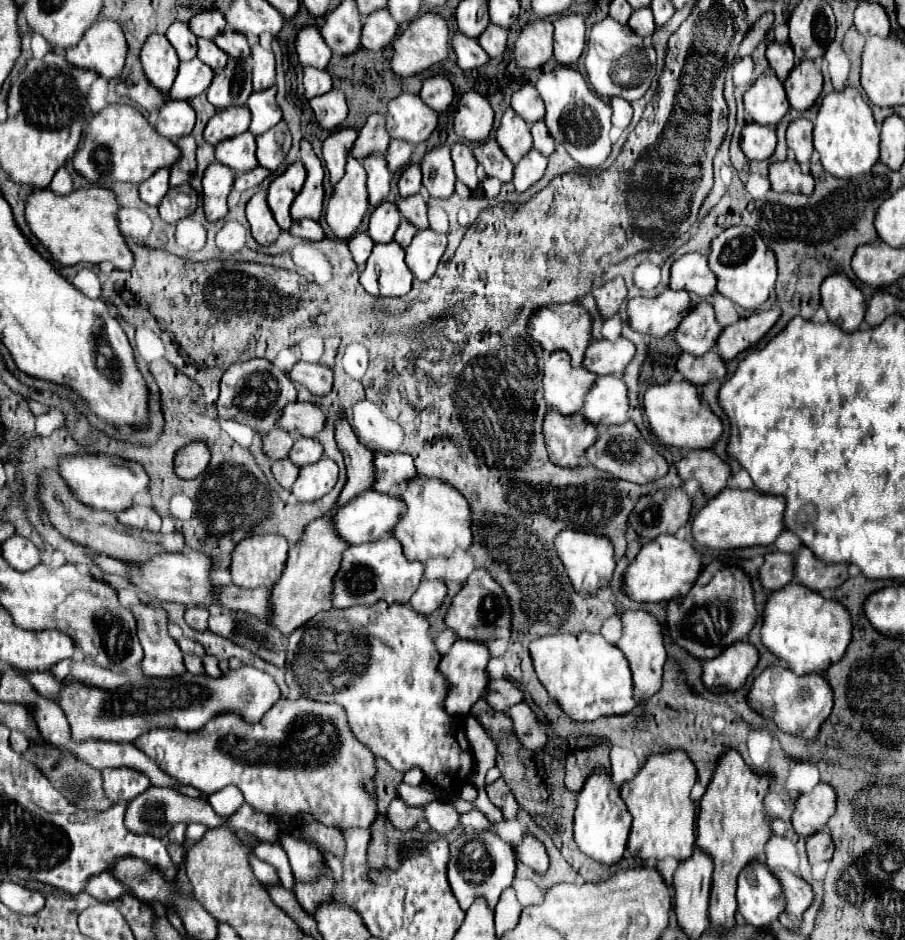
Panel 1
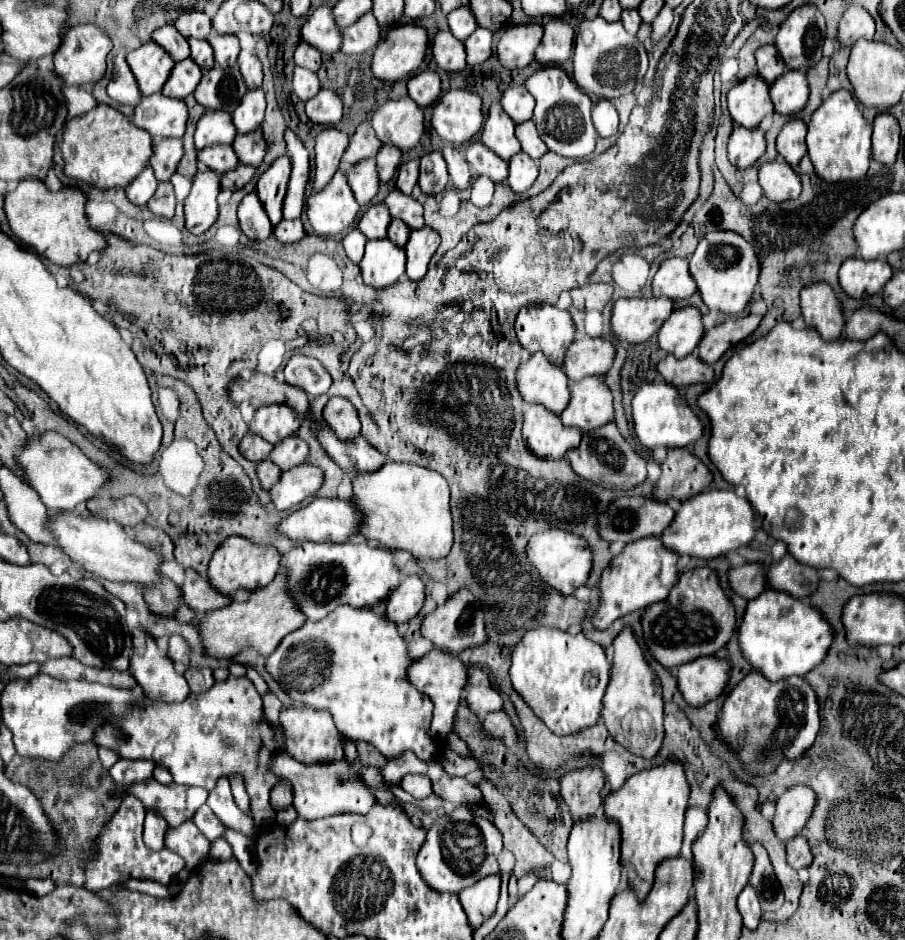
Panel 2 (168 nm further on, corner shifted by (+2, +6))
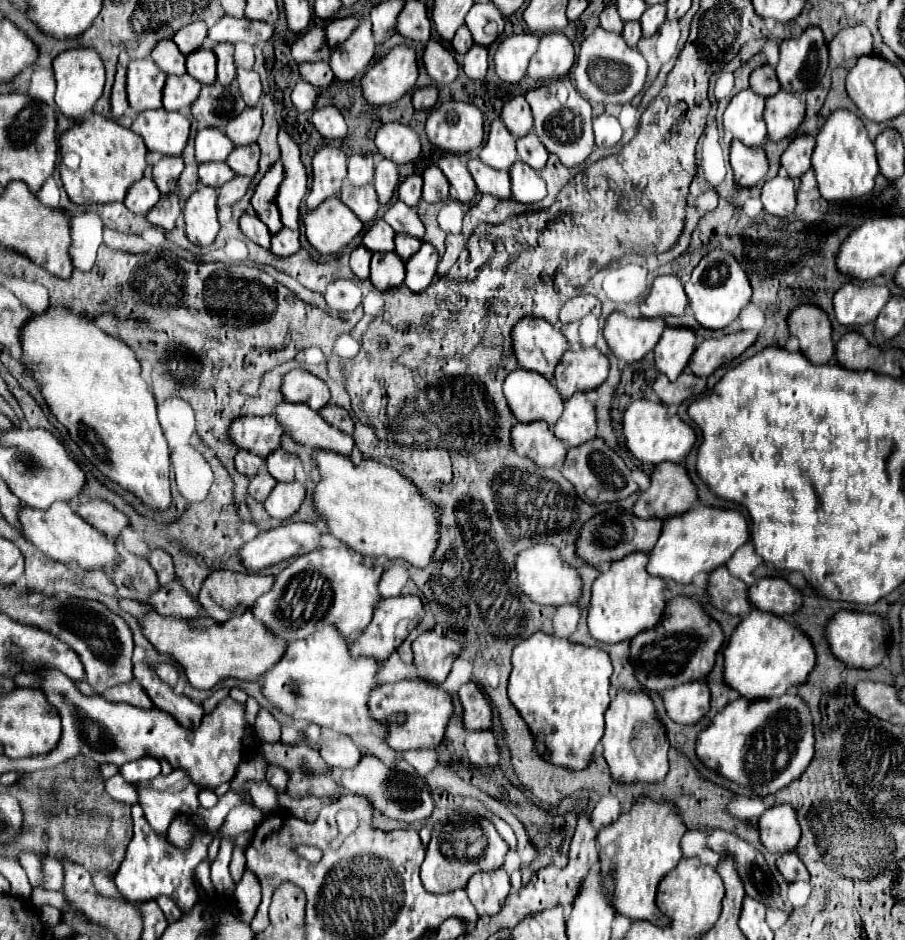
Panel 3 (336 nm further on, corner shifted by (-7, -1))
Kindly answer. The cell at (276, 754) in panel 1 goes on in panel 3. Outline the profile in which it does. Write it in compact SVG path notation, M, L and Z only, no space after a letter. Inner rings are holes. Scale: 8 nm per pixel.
M36 669L36 673L44 677L42 691L58 709L64 727L62 741L52 755L30 759L30 765L36 771L48 765L58 765L62 759L68 761L78 753L98 763L114 763L116 767L150 755L166 759L174 769L186 771L200 789L216 789L234 777L244 757L246 745L242 739L246 735L246 705L234 701L232 697L220 701L210 715L204 715L198 727L182 727L170 713L158 707L142 709L128 703L112 703L100 695L88 697L82 695L64 673L46 673L46 669Z

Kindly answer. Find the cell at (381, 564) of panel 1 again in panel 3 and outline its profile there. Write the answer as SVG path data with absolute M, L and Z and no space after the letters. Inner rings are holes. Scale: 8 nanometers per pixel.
M320 549L300 555L284 571L276 575L270 593L262 595L254 605L254 615L268 625L280 639L304 639L328 623L338 625L346 637L356 637L372 621L376 603L382 599L378 591L384 567L370 567L360 553L350 549Z

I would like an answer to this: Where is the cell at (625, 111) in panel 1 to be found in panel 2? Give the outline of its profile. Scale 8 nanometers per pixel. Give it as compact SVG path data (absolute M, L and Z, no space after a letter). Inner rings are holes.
M599 100L593 108L593 124L595 130L601 138L609 138L617 134L617 124L619 124L619 116L615 106L609 100Z

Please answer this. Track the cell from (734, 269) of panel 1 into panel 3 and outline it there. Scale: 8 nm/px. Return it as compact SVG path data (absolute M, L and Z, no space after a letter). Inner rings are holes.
M714 249L706 253L702 261L696 265L696 269L692 271L684 289L688 293L694 317L706 329L728 327L752 299L752 285L746 271L738 263L738 259L730 251L724 251L724 249Z

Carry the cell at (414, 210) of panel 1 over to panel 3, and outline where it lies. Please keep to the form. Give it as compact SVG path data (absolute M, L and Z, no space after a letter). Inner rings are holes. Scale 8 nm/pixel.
M396 201L390 205L390 209L384 215L384 221L388 225L392 225L392 229L396 233L408 233L418 239L422 239L426 233L426 227L424 227L422 219L418 217L418 211L414 207L404 205L402 201Z

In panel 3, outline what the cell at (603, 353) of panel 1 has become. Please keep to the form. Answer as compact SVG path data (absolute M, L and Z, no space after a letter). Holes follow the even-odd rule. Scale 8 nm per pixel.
M596 347L570 351L562 357L556 369L556 385L564 399L576 391L590 391L600 387L608 377L608 357Z

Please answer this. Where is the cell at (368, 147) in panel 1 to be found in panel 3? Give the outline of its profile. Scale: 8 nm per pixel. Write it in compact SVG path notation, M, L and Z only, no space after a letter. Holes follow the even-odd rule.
M352 155L348 159L348 181L352 185L366 185L374 179L374 155Z

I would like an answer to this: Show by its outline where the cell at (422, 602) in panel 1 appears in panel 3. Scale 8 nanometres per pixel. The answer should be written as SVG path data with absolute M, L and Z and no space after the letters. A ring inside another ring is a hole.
M400 595L400 597L388 597L384 601L378 601L378 609L374 611L374 621L366 627L366 633L358 637L352 643L352 653L376 657L378 661L388 659L388 655L400 647L400 643L410 635L410 631L416 629L416 625L424 617L424 605L418 595Z

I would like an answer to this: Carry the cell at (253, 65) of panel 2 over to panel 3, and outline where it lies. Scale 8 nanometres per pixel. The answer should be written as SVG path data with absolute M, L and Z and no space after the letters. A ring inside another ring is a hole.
M238 69L238 77L236 77L236 79L238 79L240 93L242 93L246 105L254 107L254 105L258 103L260 95L262 95L260 75L258 75L254 69L250 69L250 71L246 71L246 69Z

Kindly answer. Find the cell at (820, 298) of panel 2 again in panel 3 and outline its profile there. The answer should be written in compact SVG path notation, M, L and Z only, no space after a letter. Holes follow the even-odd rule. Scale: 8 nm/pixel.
M814 303L796 307L790 317L790 333L800 339L800 351L814 363L828 363L834 357L836 343L832 341L832 323L824 309Z

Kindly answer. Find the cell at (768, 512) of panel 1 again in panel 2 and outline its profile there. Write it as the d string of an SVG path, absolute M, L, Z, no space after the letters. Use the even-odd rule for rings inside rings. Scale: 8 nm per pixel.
M703 490L701 494L687 498L675 512L673 522L661 534L661 542L667 550L679 556L693 558L717 558L729 550L747 546L755 536L755 512L745 498L739 498L733 490Z

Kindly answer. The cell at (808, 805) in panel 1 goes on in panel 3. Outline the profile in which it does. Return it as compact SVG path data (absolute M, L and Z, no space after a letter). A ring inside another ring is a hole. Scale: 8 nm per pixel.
M774 805L758 819L760 839L772 853L794 851L800 841L798 813L792 805Z

